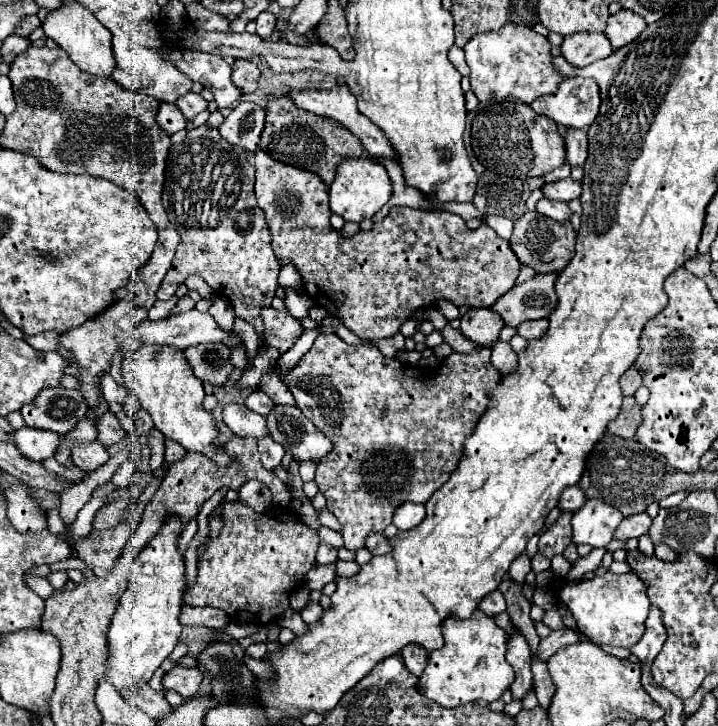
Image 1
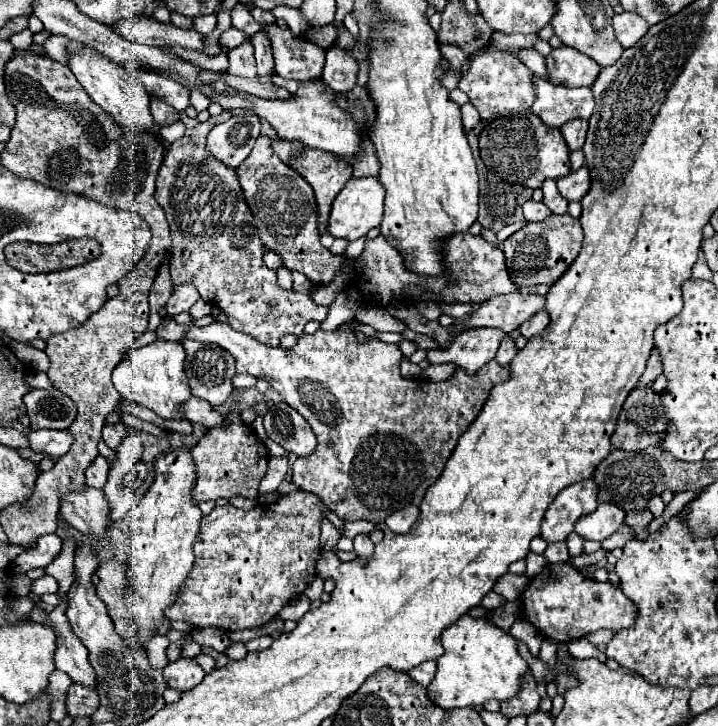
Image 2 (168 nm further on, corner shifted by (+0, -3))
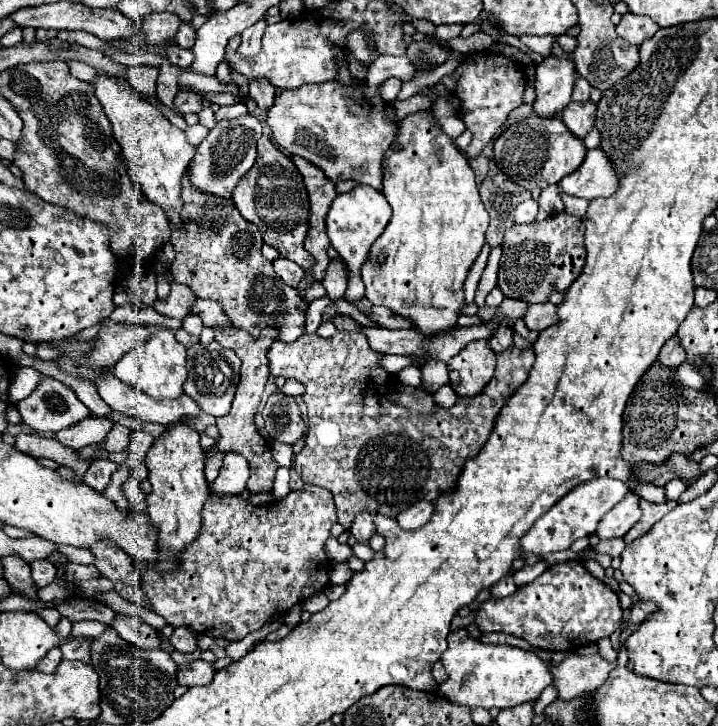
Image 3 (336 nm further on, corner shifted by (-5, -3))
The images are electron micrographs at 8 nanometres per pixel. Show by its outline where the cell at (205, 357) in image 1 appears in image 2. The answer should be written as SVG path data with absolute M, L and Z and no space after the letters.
M185 340L183 348L187 352L185 372L193 396L203 398L213 406L223 404L233 390L233 356L229 356L223 348L197 340Z

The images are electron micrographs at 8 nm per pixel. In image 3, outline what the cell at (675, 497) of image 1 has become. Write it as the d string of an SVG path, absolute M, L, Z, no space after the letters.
M670 480L666 486L664 486L664 492L666 492L666 498L668 500L678 500L678 496L686 490L686 484L682 484L682 480Z

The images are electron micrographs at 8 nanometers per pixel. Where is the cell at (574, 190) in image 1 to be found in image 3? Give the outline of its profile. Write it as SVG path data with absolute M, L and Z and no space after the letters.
M592 148L582 166L560 180L560 188L564 188L566 194L584 200L606 198L618 190L618 172L614 162L610 162L600 148Z

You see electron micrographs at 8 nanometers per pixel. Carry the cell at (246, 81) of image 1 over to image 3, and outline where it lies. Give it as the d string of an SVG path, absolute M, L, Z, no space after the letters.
M258 20L258 24L246 28L246 32L242 32L242 44L238 48L238 54L242 56L254 56L260 52L260 40L266 28L266 20Z

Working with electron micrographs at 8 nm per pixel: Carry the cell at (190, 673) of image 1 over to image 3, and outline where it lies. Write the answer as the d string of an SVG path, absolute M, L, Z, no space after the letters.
M196 660L186 666L180 666L178 682L182 686L202 686L202 684L210 684L214 674L216 674L216 670L212 664L204 662L204 660Z

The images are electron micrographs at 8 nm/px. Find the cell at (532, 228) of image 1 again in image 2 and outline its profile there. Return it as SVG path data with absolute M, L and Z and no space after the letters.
M553 214L543 222L527 222L519 232L511 234L503 242L507 270L517 286L533 286L533 284L551 286L577 258L581 242L583 242L581 224L569 214Z

